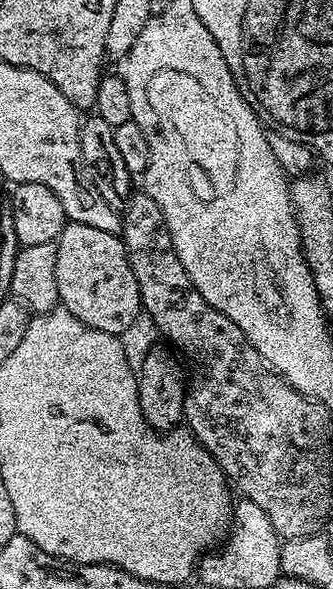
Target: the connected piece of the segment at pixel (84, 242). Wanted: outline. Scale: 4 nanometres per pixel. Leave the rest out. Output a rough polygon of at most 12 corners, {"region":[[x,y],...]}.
{"region":[[69,222],[60,307],[120,337],[143,310],[120,235]]}

